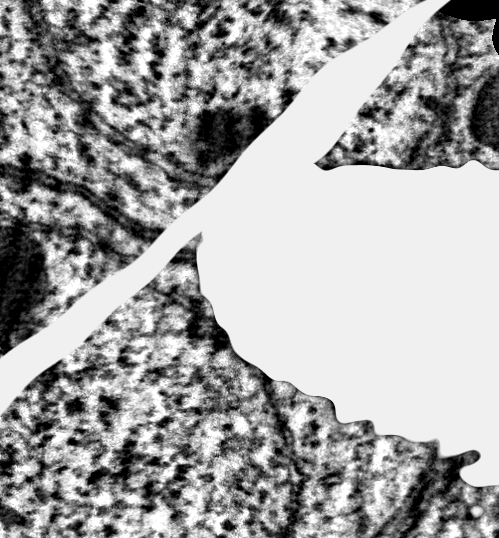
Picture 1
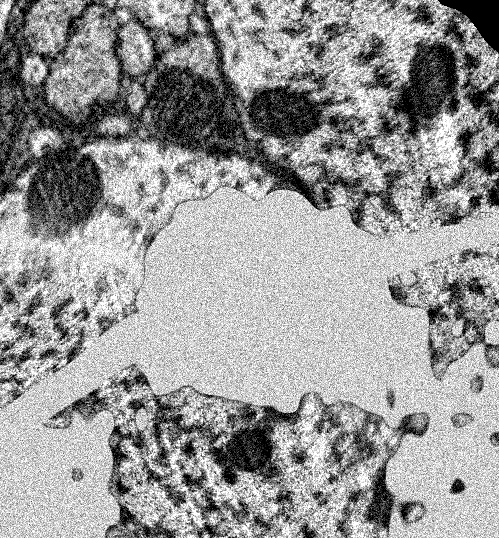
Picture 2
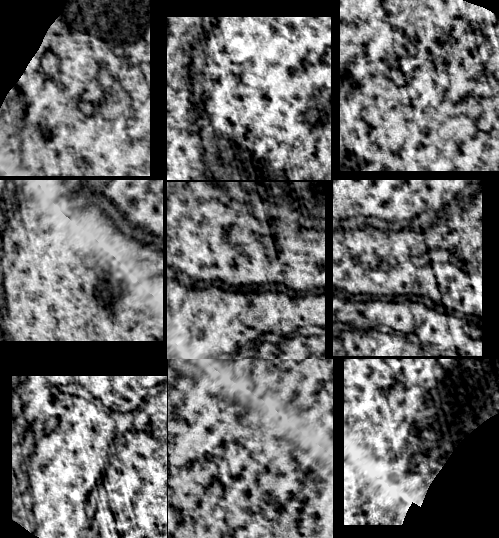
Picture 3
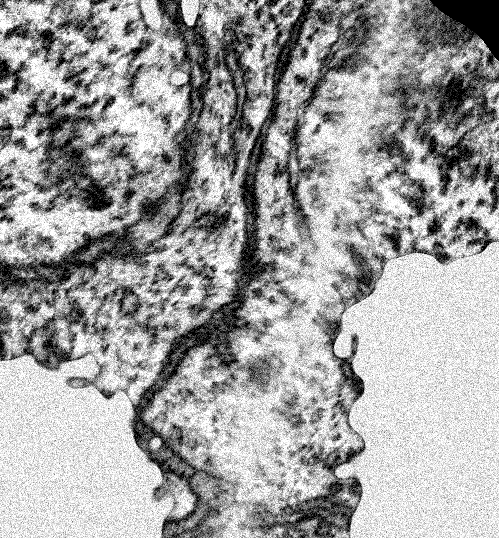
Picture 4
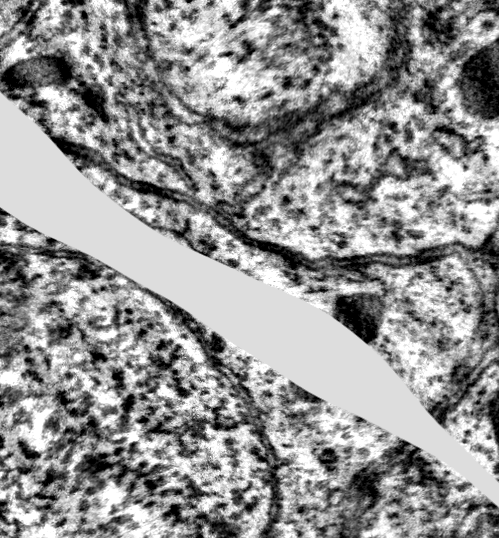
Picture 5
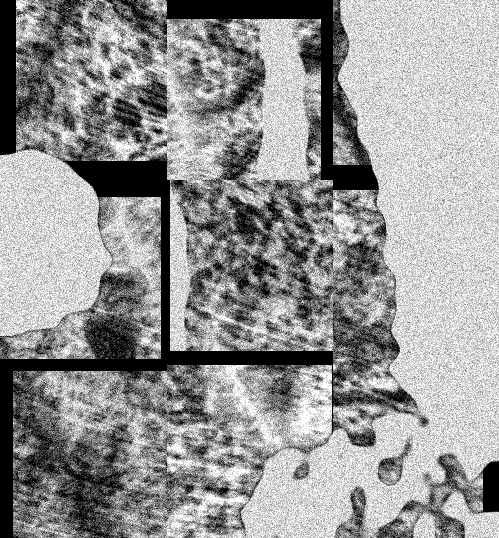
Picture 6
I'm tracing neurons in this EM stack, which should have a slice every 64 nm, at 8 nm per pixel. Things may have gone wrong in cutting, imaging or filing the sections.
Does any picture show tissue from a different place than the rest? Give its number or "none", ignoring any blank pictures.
2

